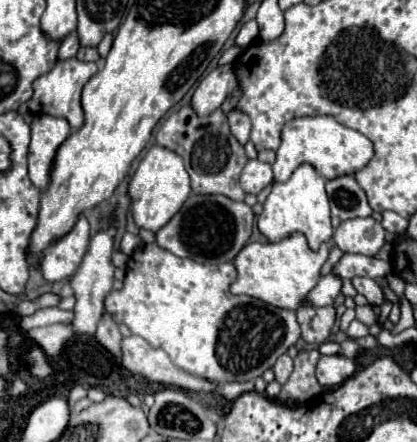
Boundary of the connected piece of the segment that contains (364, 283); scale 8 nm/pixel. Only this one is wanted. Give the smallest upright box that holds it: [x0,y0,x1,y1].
[352,277,384,305]

